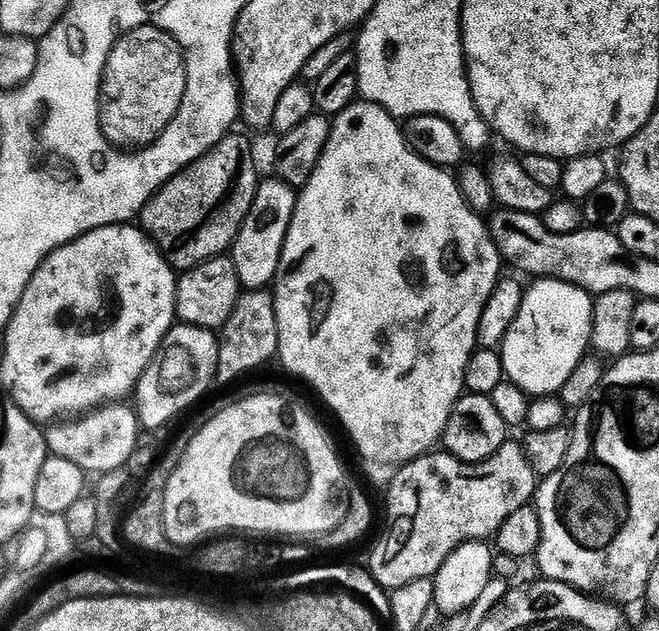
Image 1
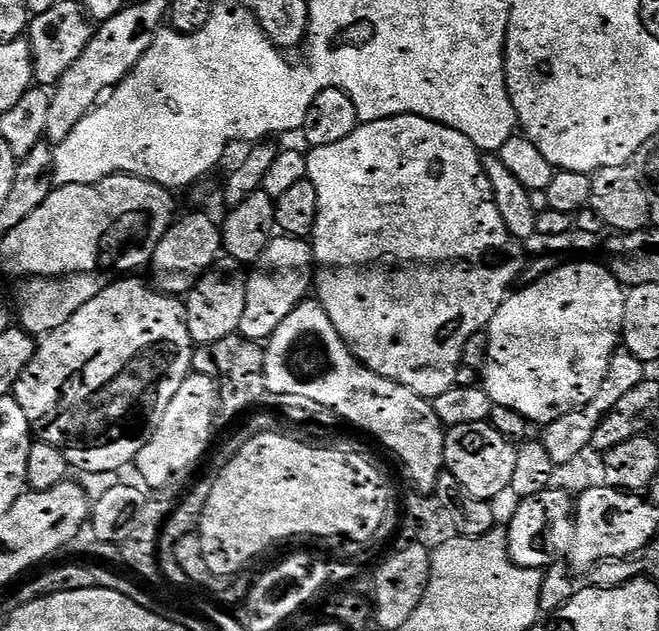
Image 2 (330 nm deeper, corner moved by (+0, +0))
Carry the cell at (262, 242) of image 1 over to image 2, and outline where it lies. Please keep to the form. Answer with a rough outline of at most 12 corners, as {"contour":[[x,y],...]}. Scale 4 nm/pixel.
{"contour":[[277,235],[247,273],[239,335],[264,342],[313,287],[311,243]]}

